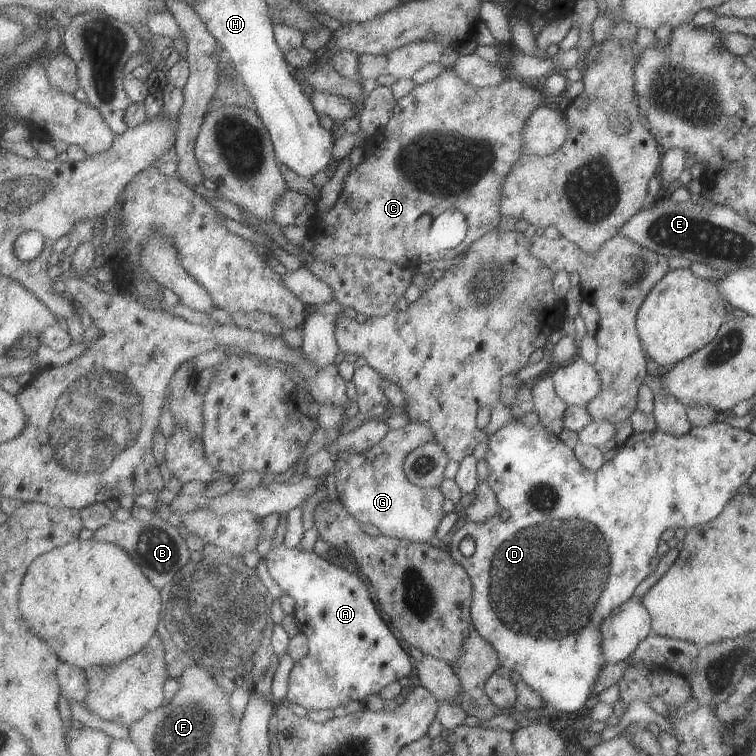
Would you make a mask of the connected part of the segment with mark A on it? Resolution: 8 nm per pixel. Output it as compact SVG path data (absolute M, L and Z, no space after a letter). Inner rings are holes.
M286 544L272 546L265 558L272 577L281 587L283 594L295 599L294 614L300 622L302 632L308 634L311 642L310 656L302 658L292 673L289 704L303 705L308 711L336 710L352 702L364 702L372 694L380 694L386 686L416 673L417 663L408 654L404 644L398 640L390 624L384 620L370 586L361 572L352 572L332 564L318 552L303 550L300 546L288 548Z

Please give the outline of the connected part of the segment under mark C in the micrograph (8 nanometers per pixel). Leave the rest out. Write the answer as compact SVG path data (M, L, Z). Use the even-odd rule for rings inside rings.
M444 70L428 84L416 85L414 92L399 100L394 118L383 131L366 142L366 158L353 168L346 179L334 208L324 217L325 226L316 234L313 252L318 260L332 260L339 256L376 257L403 267L420 268L428 260L424 250L430 242L432 224L448 210L462 210L468 215L470 230L468 246L448 252L448 258L467 252L476 241L500 226L500 188L520 160L525 143L524 125L536 109L546 104L536 81L523 82L511 76L495 87L476 88L466 82L456 70Z

